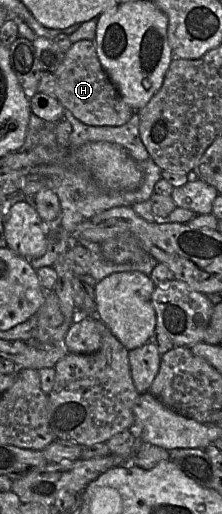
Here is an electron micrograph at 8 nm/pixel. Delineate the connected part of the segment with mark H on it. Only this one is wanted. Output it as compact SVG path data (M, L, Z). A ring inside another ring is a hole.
M93 40L72 44L60 67L54 73L43 74L38 92L56 98L76 119L91 126L122 126L134 113L103 69Z

